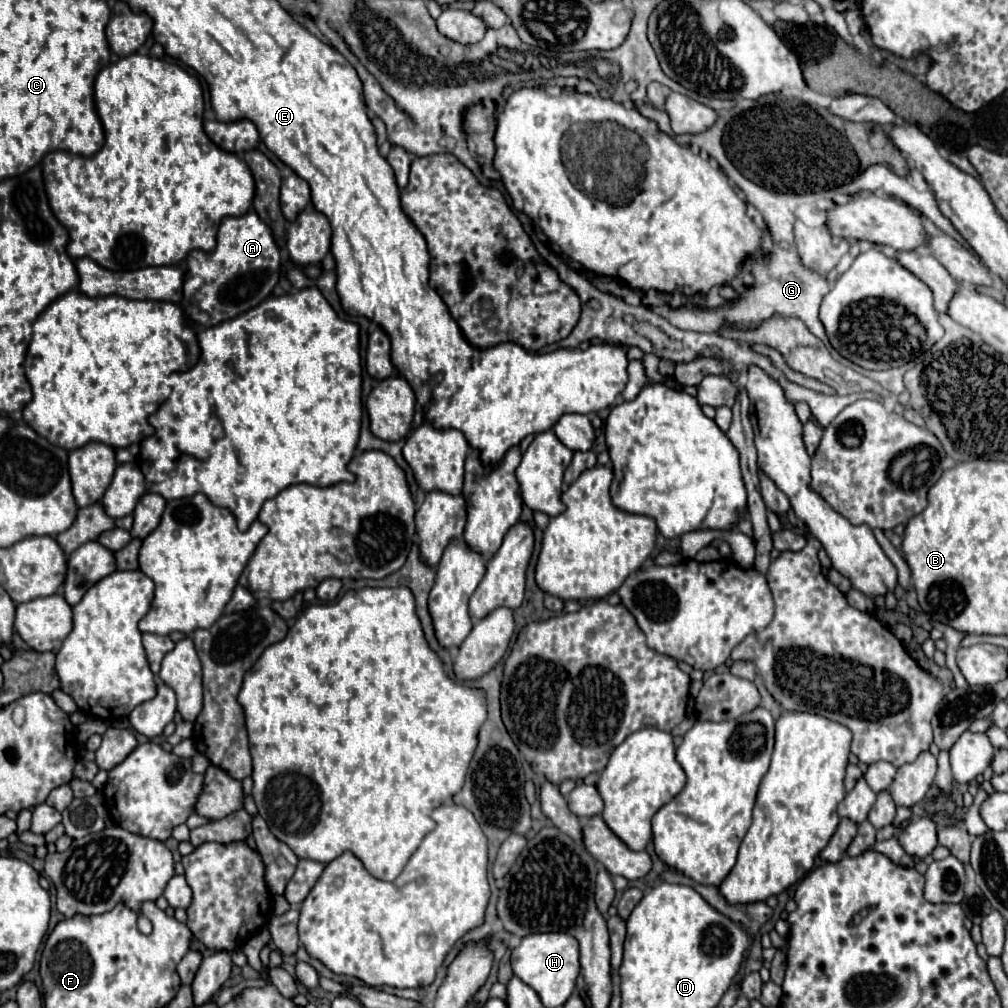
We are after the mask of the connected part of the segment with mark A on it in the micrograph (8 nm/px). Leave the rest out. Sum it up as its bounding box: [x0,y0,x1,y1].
[179,211,281,325]

